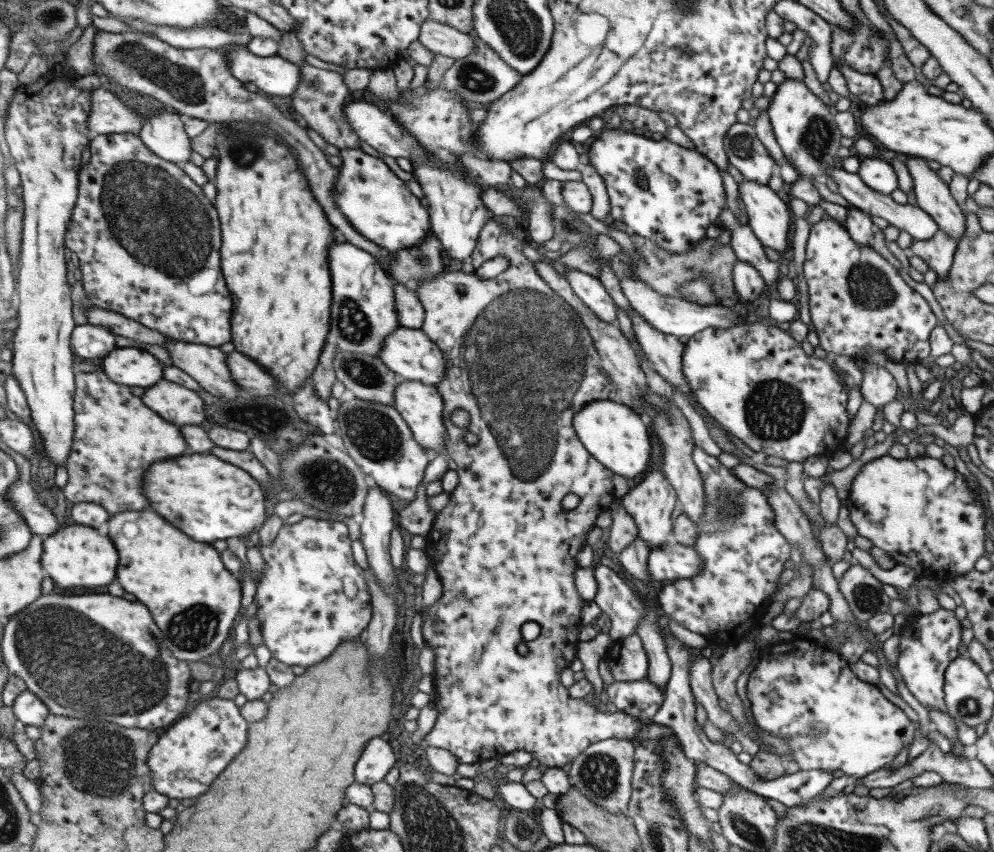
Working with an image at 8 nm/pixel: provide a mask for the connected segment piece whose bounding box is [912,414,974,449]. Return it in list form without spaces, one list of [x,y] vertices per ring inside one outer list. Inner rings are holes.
[[[971,414],[957,416],[950,427],[940,425],[921,425],[912,430],[917,434],[927,433],[934,437],[942,438],[949,446],[957,448],[958,446],[967,446],[974,437],[974,420]]]

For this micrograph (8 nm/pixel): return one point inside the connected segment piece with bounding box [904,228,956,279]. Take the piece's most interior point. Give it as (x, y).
(937, 251)

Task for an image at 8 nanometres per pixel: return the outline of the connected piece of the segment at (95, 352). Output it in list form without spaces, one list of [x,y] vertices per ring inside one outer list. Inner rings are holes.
[[[85,323],[77,325],[71,332],[73,352],[81,358],[103,358],[109,350],[117,348],[113,344],[114,336],[106,328]]]

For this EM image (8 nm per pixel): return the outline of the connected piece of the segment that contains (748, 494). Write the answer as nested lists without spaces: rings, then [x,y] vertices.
[[[695,445],[691,458],[702,480],[705,501],[700,521],[696,524],[698,529],[694,548],[701,557],[701,570],[693,578],[666,584],[657,596],[658,604],[661,612],[665,614],[665,619],[672,619],[675,624],[689,632],[700,634],[709,643],[719,643],[726,648],[743,641],[745,634],[751,631],[763,616],[775,594],[779,575],[784,569],[783,564],[790,558],[790,546],[776,529],[773,509],[759,489],[743,484],[730,469],[719,463],[717,457],[707,455]]]

